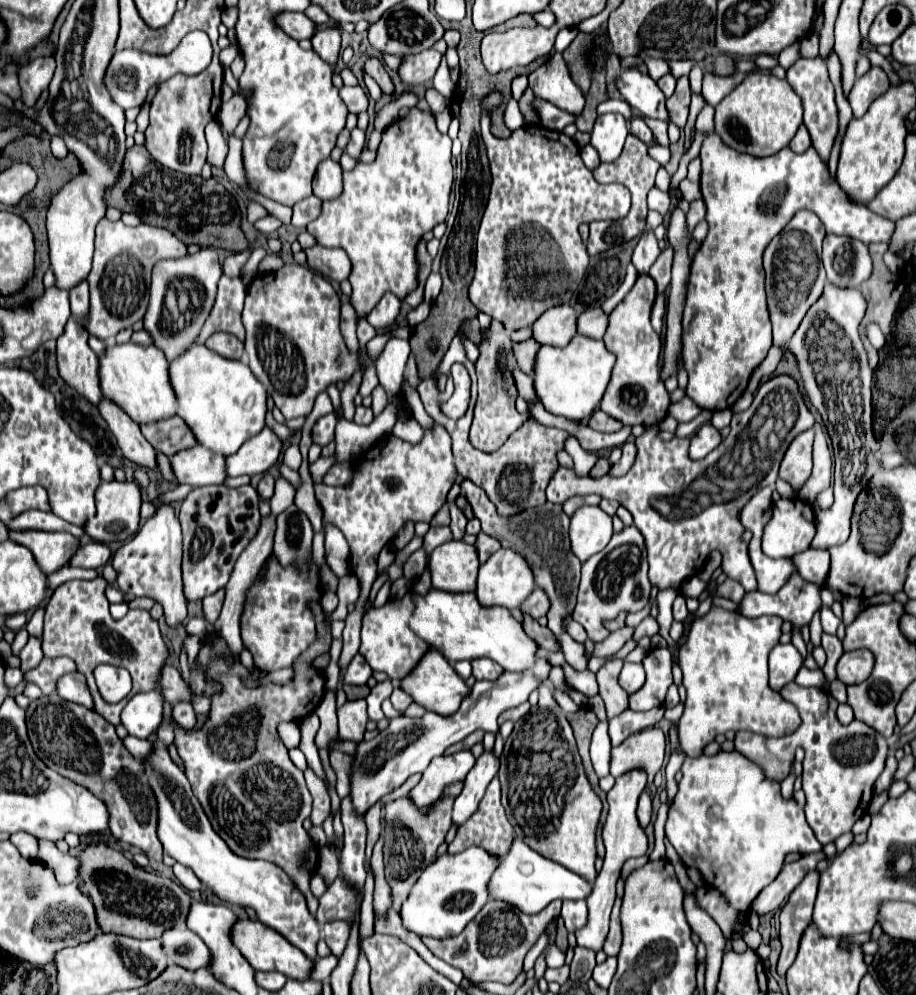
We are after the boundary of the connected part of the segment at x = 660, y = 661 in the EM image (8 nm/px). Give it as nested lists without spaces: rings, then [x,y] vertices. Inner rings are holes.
[[[653,648],[648,651],[644,661],[646,681],[640,691],[630,695],[630,709],[648,711],[664,703],[666,691],[672,685],[672,665],[668,648]]]

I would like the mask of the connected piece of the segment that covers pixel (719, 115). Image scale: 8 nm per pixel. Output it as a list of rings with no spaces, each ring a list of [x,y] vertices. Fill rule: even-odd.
[[[750,73],[738,83],[714,109],[714,125],[720,139],[740,151],[754,157],[768,157],[784,149],[802,123],[802,103],[792,91],[788,81],[782,81],[768,73]]]

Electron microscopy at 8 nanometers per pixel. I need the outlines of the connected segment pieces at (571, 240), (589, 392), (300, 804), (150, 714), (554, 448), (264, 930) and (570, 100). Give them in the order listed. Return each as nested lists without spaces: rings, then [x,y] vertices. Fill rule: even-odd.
[[[482,117],[482,141],[490,161],[492,189],[476,235],[476,273],[470,285],[470,301],[478,307],[478,311],[500,321],[506,331],[516,331],[530,327],[548,307],[570,301],[572,291],[578,287],[578,281],[588,269],[588,253],[578,235],[578,225],[622,219],[630,211],[630,191],[616,183],[596,183],[592,171],[584,167],[574,139],[560,131],[546,131],[544,127],[528,125],[512,131],[506,139],[498,139],[490,133],[490,119]]]
[[[584,335],[572,337],[572,343],[566,347],[544,345],[536,353],[534,367],[534,391],[546,411],[562,415],[574,421],[584,421],[592,415],[594,407],[600,403],[616,357],[606,351],[602,341],[588,339]]]
[[[312,605],[312,611],[318,623],[318,639],[296,659],[296,675],[288,685],[262,685],[258,689],[244,687],[240,677],[258,679],[260,671],[256,669],[250,673],[240,665],[238,657],[234,657],[234,667],[228,667],[222,659],[224,653],[230,655],[224,639],[218,635],[206,639],[196,664],[204,670],[207,679],[218,679],[224,689],[220,695],[212,697],[210,723],[204,723],[202,729],[184,731],[174,723],[174,745],[186,763],[186,777],[214,831],[236,855],[242,855],[244,859],[264,859],[282,867],[292,883],[296,883],[296,889],[302,891],[308,909],[314,915],[318,899],[310,893],[310,873],[300,871],[298,867],[298,853],[310,843],[302,821],[310,815],[312,797],[304,783],[304,773],[294,767],[276,731],[276,725],[282,719],[294,721],[312,713],[326,689],[322,673],[310,667],[310,663],[330,649],[330,625],[326,623],[320,605]],[[250,737],[254,737],[252,751]]]
[[[156,691],[134,695],[120,715],[126,731],[138,739],[148,739],[162,721],[162,697]]]
[[[456,335],[452,339],[447,352],[444,355],[440,363],[440,367],[436,374],[432,377],[418,383],[416,387],[420,399],[422,399],[422,405],[426,409],[426,413],[436,419],[438,423],[442,423],[450,437],[452,437],[452,451],[454,451],[454,463],[456,463],[456,469],[458,473],[464,477],[464,479],[470,479],[472,483],[476,483],[478,487],[482,487],[488,495],[488,499],[496,505],[498,509],[498,515],[504,515],[504,517],[512,517],[524,509],[532,509],[532,507],[538,507],[538,505],[544,505],[546,503],[546,485],[548,481],[552,479],[554,471],[558,469],[558,461],[556,461],[556,453],[560,449],[564,449],[564,441],[568,437],[566,431],[562,429],[552,429],[552,427],[544,427],[540,425],[536,419],[528,419],[518,431],[514,431],[508,441],[504,443],[504,447],[500,447],[498,451],[494,453],[482,453],[478,451],[476,447],[472,447],[472,443],[469,441],[469,430],[473,420],[474,407],[478,395],[477,374],[475,364],[466,357],[466,349],[462,345],[462,339],[460,335]],[[454,363],[462,363],[468,370],[471,378],[471,397],[466,415],[458,420],[448,419],[444,413],[440,410],[440,403],[447,400],[448,396],[451,396],[454,391],[454,386],[451,382],[450,368]],[[444,373],[448,376],[447,389],[440,391],[438,388],[438,374]]]
[[[250,917],[236,919],[236,923],[232,925],[232,943],[256,971],[278,971],[292,979],[310,979],[312,959],[300,953],[300,949],[292,947],[292,943],[288,943],[280,933],[272,931],[270,927],[264,927],[264,923],[260,923],[258,919],[256,921],[252,921]]]
[[[554,53],[548,63],[532,71],[528,75],[528,85],[532,87],[534,95],[554,103],[574,117],[578,117],[584,109],[584,93],[572,81],[562,53]]]

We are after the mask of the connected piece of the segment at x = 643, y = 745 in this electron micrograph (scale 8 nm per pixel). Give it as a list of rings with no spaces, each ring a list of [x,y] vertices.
[[[658,727],[630,735],[630,739],[626,739],[620,747],[612,749],[610,775],[620,777],[628,771],[640,769],[648,773],[648,785],[650,785],[656,771],[662,767],[664,747],[666,747],[666,735]]]

